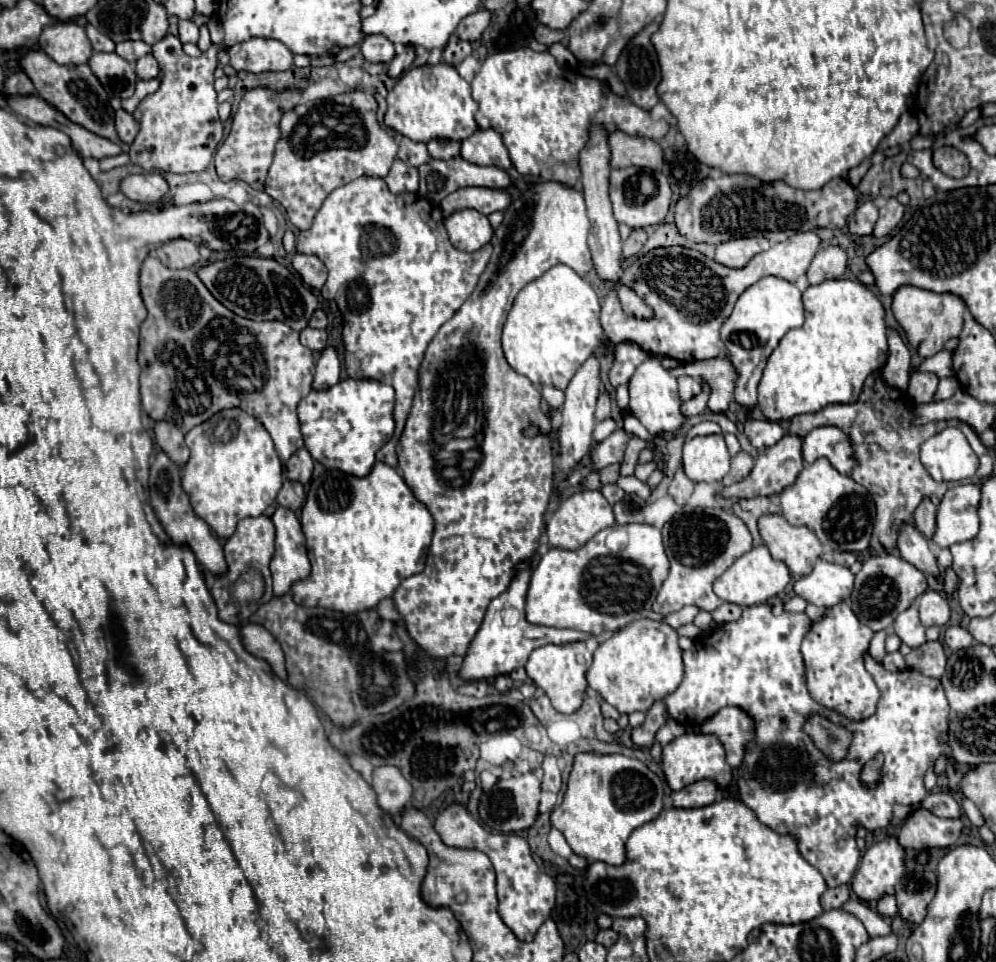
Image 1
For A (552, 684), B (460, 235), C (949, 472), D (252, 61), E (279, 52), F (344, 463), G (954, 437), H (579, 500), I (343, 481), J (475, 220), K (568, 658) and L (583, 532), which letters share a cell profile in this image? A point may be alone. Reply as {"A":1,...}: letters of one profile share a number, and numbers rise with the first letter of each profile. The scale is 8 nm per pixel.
{"A":1,"B":2,"C":3,"D":4,"E":4,"F":5,"G":3,"H":6,"I":7,"J":2,"K":1,"L":6}

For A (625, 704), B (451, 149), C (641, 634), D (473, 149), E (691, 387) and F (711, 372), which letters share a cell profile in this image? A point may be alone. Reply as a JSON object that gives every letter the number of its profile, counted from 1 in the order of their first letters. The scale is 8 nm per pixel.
{"A":1,"B":2,"C":1,"D":3,"E":4,"F":5}

